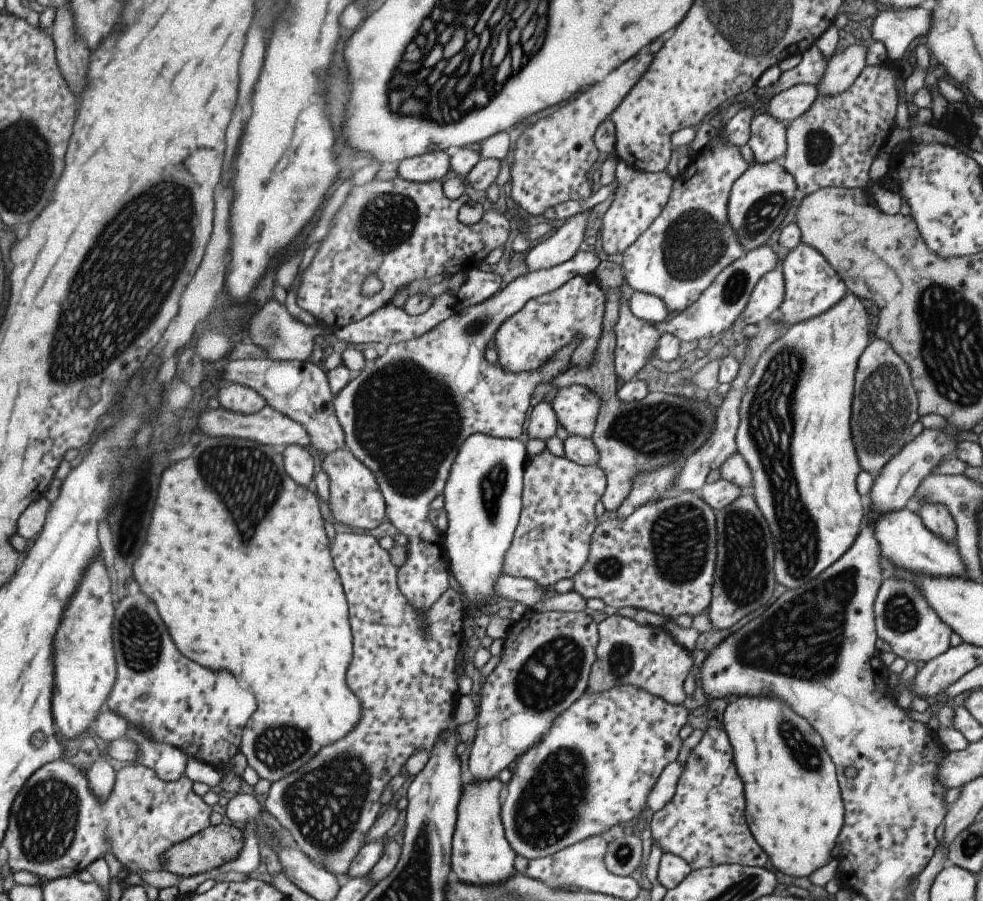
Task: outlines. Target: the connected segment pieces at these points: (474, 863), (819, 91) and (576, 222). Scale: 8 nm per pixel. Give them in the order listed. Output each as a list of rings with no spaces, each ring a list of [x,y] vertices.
[[[497,777],[480,783],[463,783],[456,806],[456,819],[450,842],[450,870],[464,883],[478,885],[508,881],[515,874],[513,852],[504,835],[500,804],[504,788]]]
[[[860,41],[858,45],[849,46],[841,52],[833,52],[826,62],[824,75],[821,75],[820,79],[814,84],[816,90],[815,100],[817,100],[817,97],[828,97],[842,93],[859,76],[861,69],[865,66],[866,53],[866,48],[860,46]]]
[[[587,212],[569,217],[569,221],[556,232],[531,248],[525,256],[528,272],[548,269],[569,260],[578,250],[583,240]]]

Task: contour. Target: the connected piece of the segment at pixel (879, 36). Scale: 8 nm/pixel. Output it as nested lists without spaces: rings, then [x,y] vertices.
[[[921,7],[880,12],[872,21],[870,36],[883,44],[890,62],[896,62],[903,58],[911,40],[926,36],[929,22],[931,12]]]

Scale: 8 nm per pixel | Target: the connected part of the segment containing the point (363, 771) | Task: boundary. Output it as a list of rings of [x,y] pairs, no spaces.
[[[355,532],[337,533],[333,542],[329,544],[330,555],[332,558],[333,568],[339,575],[342,591],[344,592],[346,603],[348,606],[348,621],[350,624],[350,631],[353,642],[353,654],[351,654],[351,662],[345,674],[345,682],[349,684],[349,688],[353,690],[353,694],[359,698],[360,701],[360,719],[355,723],[351,731],[347,732],[343,738],[333,741],[331,744],[325,745],[320,751],[317,751],[307,763],[300,766],[292,773],[285,775],[279,780],[273,781],[268,789],[267,798],[265,798],[265,809],[279,824],[288,830],[291,838],[296,842],[298,848],[305,853],[308,858],[327,872],[336,876],[337,879],[343,880],[350,862],[353,860],[357,851],[365,844],[364,836],[368,833],[370,826],[378,817],[381,804],[379,803],[379,796],[385,790],[387,782],[393,778],[398,772],[399,768],[406,763],[406,760],[414,755],[415,752],[421,750],[430,754],[430,750],[438,742],[442,733],[448,728],[452,722],[452,714],[455,711],[455,706],[461,697],[457,690],[457,682],[455,681],[455,674],[464,674],[463,667],[457,666],[457,652],[459,646],[464,638],[462,632],[462,618],[464,616],[462,597],[456,591],[449,588],[443,591],[443,594],[431,605],[429,611],[424,615],[427,619],[428,628],[425,636],[421,636],[420,617],[413,607],[405,600],[405,597],[399,592],[396,585],[396,569],[391,564],[388,552],[381,548],[377,543],[377,539],[367,534],[355,534]]]

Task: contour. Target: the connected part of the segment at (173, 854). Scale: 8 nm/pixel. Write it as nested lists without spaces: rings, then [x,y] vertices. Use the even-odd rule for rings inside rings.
[[[223,823],[209,825],[197,834],[170,846],[164,853],[162,870],[169,871],[181,878],[203,875],[208,871],[217,869],[222,864],[232,861],[239,854],[241,847],[242,831],[239,828]]]

